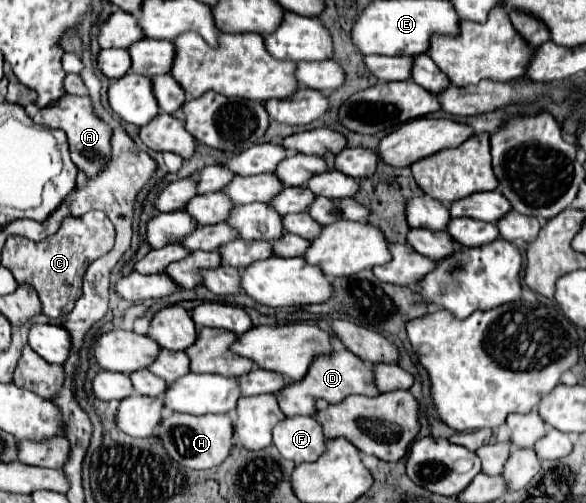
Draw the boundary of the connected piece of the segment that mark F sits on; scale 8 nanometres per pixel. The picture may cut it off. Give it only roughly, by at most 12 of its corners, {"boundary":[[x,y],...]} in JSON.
{"boundary":[[287,417],[273,429],[279,453],[295,465],[327,449],[315,417]]}

